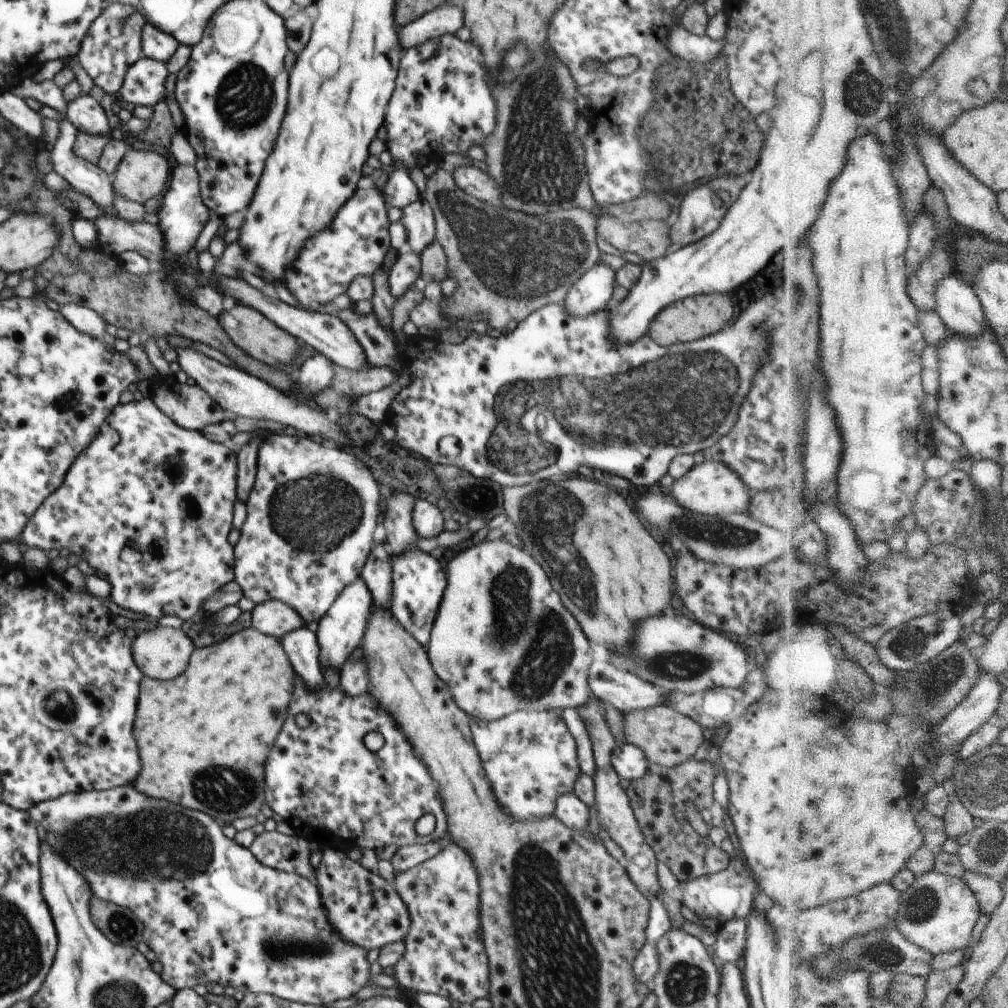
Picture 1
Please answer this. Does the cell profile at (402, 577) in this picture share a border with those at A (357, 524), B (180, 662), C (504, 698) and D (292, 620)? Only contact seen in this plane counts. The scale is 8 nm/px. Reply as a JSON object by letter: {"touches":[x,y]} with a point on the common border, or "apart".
{"A":"apart","B":"apart","C":{"touches":[437,609]},"D":"apart"}

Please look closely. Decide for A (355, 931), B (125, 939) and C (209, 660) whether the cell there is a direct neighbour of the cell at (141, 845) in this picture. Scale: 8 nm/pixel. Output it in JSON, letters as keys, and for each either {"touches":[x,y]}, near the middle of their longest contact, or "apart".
{"A":{"touches":[330,923]},"B":{"touches":[125,907]},"C":{"touches":[173,802]}}

